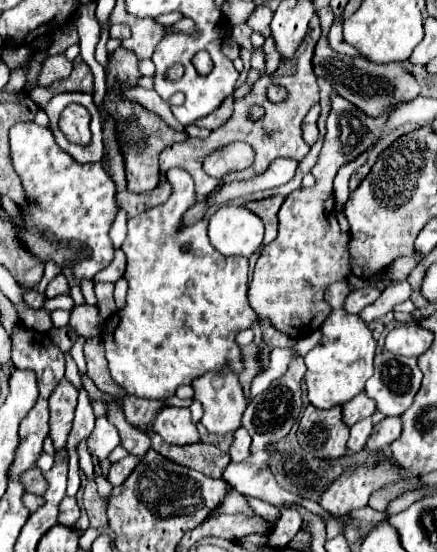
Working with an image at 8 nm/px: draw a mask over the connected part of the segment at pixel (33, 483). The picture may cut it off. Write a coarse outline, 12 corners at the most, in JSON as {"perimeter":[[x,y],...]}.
{"perimeter":[[28,469],[20,483],[28,493],[42,495],[46,483],[40,469]]}

